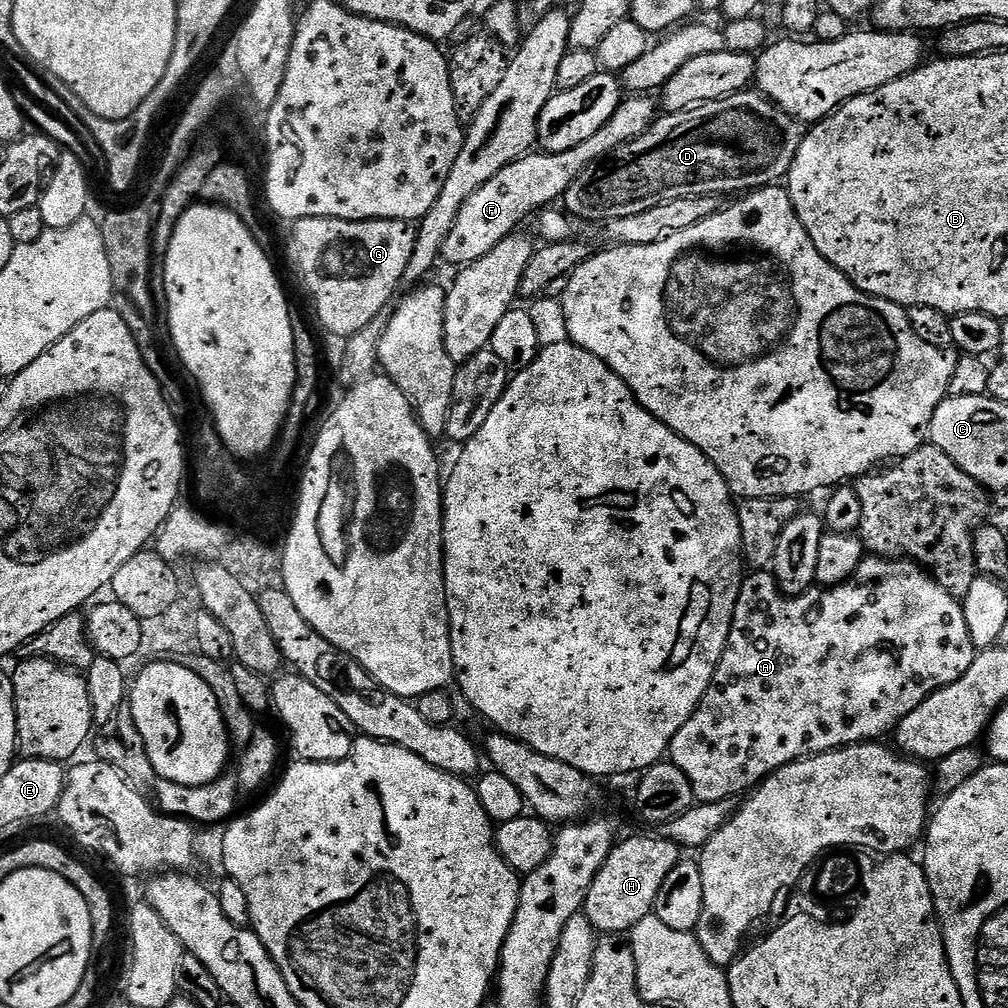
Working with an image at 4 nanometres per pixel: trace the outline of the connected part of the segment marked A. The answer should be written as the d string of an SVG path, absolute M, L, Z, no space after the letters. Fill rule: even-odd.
M869 555L861 560L858 570L846 584L831 586L813 586L800 596L786 596L776 587L771 571L756 570L753 576L745 575L740 582L740 593L732 611L732 625L728 641L724 647L722 658L714 670L714 678L694 710L694 714L674 734L672 744L667 750L671 763L686 774L692 787L693 797L701 804L730 800L739 797L739 792L747 793L755 789L760 781L778 771L780 768L793 764L805 756L817 756L823 752L835 752L838 748L848 748L851 744L866 744L879 741L884 735L891 733L907 712L914 710L937 688L950 686L974 662L978 649L966 630L964 605L957 597L950 595L936 580L928 575L915 560L903 558L881 558Z

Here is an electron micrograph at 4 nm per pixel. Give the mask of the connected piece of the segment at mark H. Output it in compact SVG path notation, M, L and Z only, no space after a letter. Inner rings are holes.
M663 835L632 836L613 847L606 862L592 880L584 898L582 913L600 934L628 934L656 907L662 881L682 859L682 849Z

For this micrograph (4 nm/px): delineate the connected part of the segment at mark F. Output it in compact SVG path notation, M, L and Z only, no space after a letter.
M636 94L628 99L625 99L618 106L614 118L610 118L610 122L606 122L606 126L602 126L602 130L598 130L598 134L586 138L586 142L578 142L578 146L574 146L574 150L562 150L561 152L533 151L527 156L520 157L510 166L506 166L506 170L498 170L498 174L494 174L494 178L490 178L490 182L486 182L486 186L478 186L478 190L474 190L474 194L470 194L470 198L466 198L466 202L462 202L462 208L458 210L458 216L454 218L454 224L450 226L450 230L446 234L444 245L440 250L443 263L467 266L478 262L478 258L486 258L486 254L490 254L490 250L494 250L494 246L498 246L498 242L502 242L507 236L513 235L519 229L516 227L524 219L525 223L541 208L555 205L563 197L564 191L572 185L574 178L578 178L578 174L582 174L582 170L586 170L597 160L605 159L617 148L641 136L652 124L652 121L657 119L658 108L656 112L655 106L648 101L651 99L644 94Z

